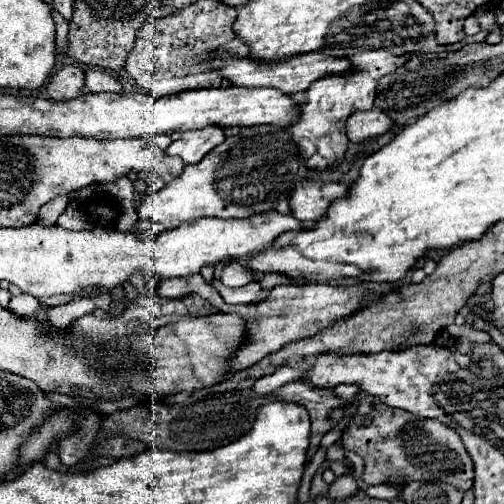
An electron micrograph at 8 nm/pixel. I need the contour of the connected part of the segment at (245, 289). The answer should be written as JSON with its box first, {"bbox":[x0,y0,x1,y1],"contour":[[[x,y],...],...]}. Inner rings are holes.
{"bbox":[212,278,262,304],"contour":[[[214,278],[212,286],[218,290],[218,294],[222,296],[222,300],[226,304],[250,304],[262,292],[262,288],[260,288],[258,282],[250,282],[250,284],[242,286],[242,288],[228,288],[220,280]]]}

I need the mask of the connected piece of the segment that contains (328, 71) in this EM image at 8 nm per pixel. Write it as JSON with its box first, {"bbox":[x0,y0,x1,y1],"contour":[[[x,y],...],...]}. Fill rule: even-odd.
{"bbox":[208,52,352,104],"contour":[[[310,52],[304,56],[294,56],[288,58],[284,62],[278,64],[254,64],[248,58],[210,58],[208,60],[208,68],[216,70],[218,74],[222,74],[226,80],[230,80],[236,86],[270,86],[270,88],[278,88],[282,92],[288,92],[290,96],[294,96],[296,102],[304,104],[306,98],[306,90],[320,78],[324,76],[348,76],[352,72],[352,64],[348,62],[346,56],[336,56],[336,54],[324,54],[324,52]]]}

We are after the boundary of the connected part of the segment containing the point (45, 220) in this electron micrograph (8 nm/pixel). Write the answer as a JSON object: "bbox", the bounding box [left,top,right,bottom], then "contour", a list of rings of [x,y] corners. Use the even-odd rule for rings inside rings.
{"bbox":[36,196,68,226],"contour":[[[58,196],[58,198],[54,198],[52,202],[48,202],[48,204],[44,204],[44,206],[40,208],[36,222],[42,224],[42,226],[52,226],[52,224],[56,224],[56,218],[66,210],[66,206],[68,206],[68,196]]]}

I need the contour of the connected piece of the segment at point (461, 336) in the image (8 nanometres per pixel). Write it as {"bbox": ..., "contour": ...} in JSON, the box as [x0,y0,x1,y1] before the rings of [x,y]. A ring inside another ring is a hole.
{"bbox":[446,324,490,354],"contour":[[[452,324],[452,326],[448,326],[446,330],[452,334],[452,338],[460,340],[460,354],[472,352],[472,344],[484,344],[484,342],[490,340],[490,334],[488,334],[488,332],[476,330],[476,328],[472,328],[470,324],[464,324],[464,326]]]}

